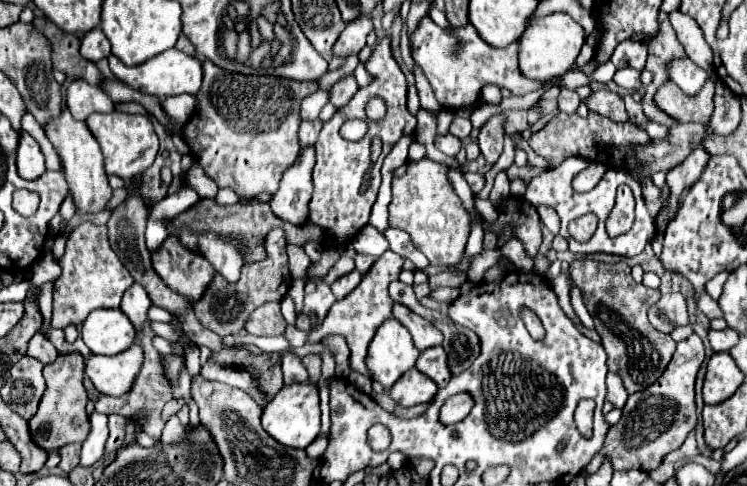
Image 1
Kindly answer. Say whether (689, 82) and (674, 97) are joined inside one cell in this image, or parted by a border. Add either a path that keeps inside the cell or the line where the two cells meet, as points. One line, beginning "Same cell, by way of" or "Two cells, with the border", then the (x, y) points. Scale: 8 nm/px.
Two cells, with the border (668, 81), (673, 83), (673, 85), (678, 85), (690, 96), (699, 94), (700, 90), (709, 81), (714, 82)

